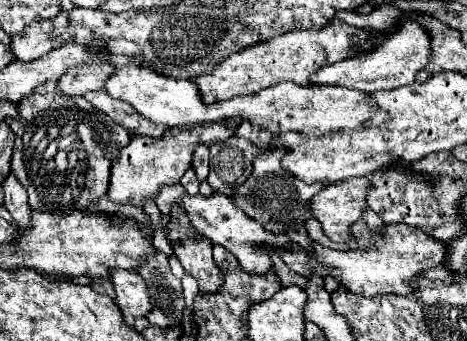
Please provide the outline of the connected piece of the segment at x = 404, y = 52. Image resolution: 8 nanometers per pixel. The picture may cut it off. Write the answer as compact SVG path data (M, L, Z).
M403 22L385 42L373 52L361 52L353 58L335 62L331 66L323 66L313 72L309 78L309 86L341 86L359 92L377 92L377 90L393 90L407 84L413 84L415 74L423 70L429 62L429 34L425 28L417 26L417 22Z

